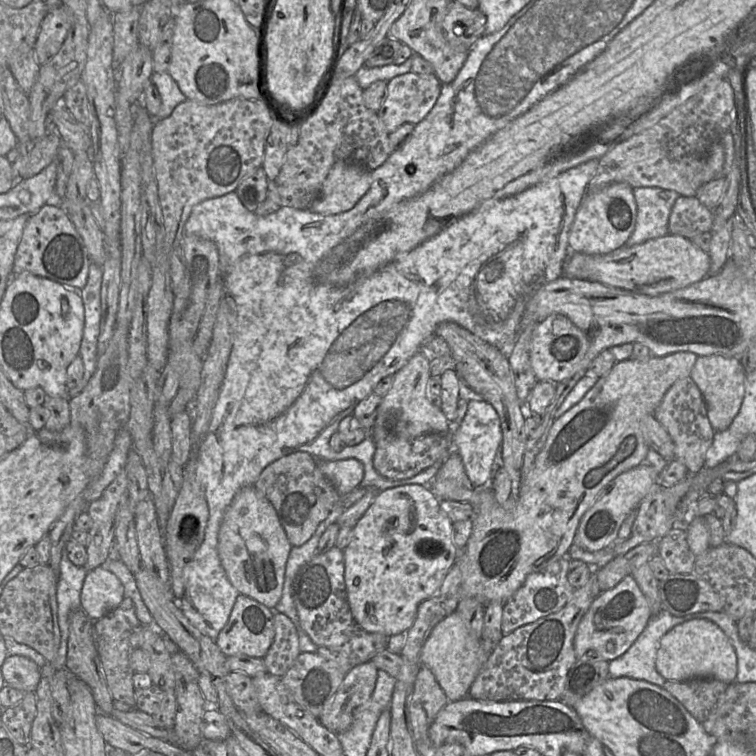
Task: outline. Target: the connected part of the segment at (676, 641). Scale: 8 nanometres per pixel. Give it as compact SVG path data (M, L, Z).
M692 619L674 626L663 635L657 650L656 669L666 681L705 678L729 685L736 682L737 657L734 647L718 625L707 619Z

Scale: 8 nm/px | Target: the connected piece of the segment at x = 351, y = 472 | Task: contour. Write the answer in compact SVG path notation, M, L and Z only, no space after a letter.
M356 459L317 460L322 474L333 484L340 496L357 488L364 476L363 464Z

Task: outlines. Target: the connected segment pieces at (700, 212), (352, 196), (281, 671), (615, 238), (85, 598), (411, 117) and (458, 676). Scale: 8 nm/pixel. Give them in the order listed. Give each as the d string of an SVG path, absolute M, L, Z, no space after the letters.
M679 196L669 215L668 233L692 239L710 232L713 226L713 210L704 206L696 196Z
M337 160L326 176L321 192L308 209L334 215L352 209L371 185L371 171L345 160Z
M275 611L275 636L263 657L267 673L283 677L301 653L299 638L292 620L285 614Z
M624 182L610 184L586 194L570 228L568 245L573 252L588 255L608 254L625 245L636 223L633 188Z
M99 566L87 573L81 590L81 610L92 621L115 610L124 599L124 588L111 572Z
M408 72L386 83L386 96L377 115L390 133L404 123L417 124L434 107L442 89L435 74Z
M458 612L441 620L431 631L420 655L420 663L427 666L450 701L468 696L468 691L488 659L489 651L482 637L472 636Z

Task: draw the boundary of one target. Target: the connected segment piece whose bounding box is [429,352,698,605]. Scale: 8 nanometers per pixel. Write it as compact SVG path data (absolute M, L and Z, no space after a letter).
M675 352L662 357L652 355L647 360L630 357L616 362L577 404L554 420L531 471L519 487L517 503L511 510L498 504L492 487L466 488L453 481L432 479L429 488L437 498L469 503L473 509L473 532L461 555L460 598L477 598L485 605L494 601L504 603L529 574L541 570L552 558L567 556L582 516L600 491L619 474L645 462L649 446L642 434L642 421L654 413L676 381L690 376L697 357L693 352Z

